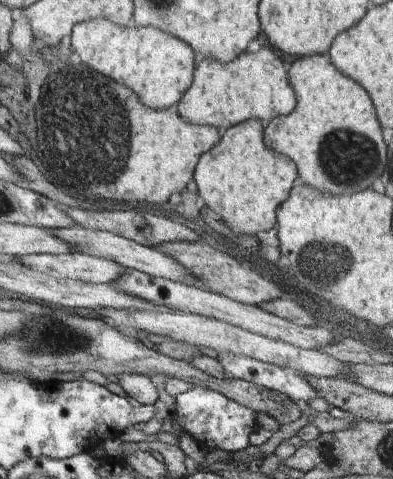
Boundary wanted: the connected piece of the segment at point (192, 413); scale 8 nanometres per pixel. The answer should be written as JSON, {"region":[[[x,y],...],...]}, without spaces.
{"region":[[[191,384],[191,388],[183,393],[180,393],[175,400],[175,417],[172,421],[176,422],[182,431],[188,432],[191,436],[198,441],[201,449],[209,452],[214,448],[221,448],[227,451],[240,451],[244,450],[250,445],[249,436],[252,434],[258,425],[256,421],[256,412],[248,407],[245,407],[233,400],[225,398],[225,396],[217,391],[204,388],[200,385]]]}

